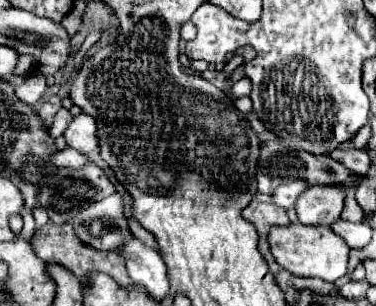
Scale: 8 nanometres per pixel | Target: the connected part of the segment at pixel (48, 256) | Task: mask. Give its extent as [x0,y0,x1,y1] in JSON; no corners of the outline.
[31,222,135,288]

